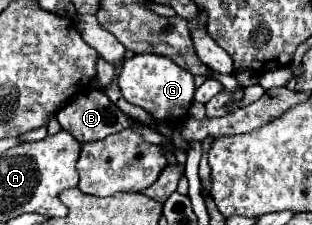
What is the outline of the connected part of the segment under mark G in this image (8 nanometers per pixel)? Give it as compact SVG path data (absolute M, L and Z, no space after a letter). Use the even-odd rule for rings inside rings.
M142 53L142 55L134 55L134 57L126 59L122 65L122 73L118 77L118 85L120 85L122 95L128 103L142 107L158 121L174 123L176 111L178 111L178 125L188 117L188 107L194 99L198 103L208 103L214 95L218 95L222 91L220 81L216 81L212 77L206 79L206 83L196 89L194 87L194 75L188 75L188 71L180 69L168 57L152 55L152 53ZM194 91L196 91L196 95L194 95Z

